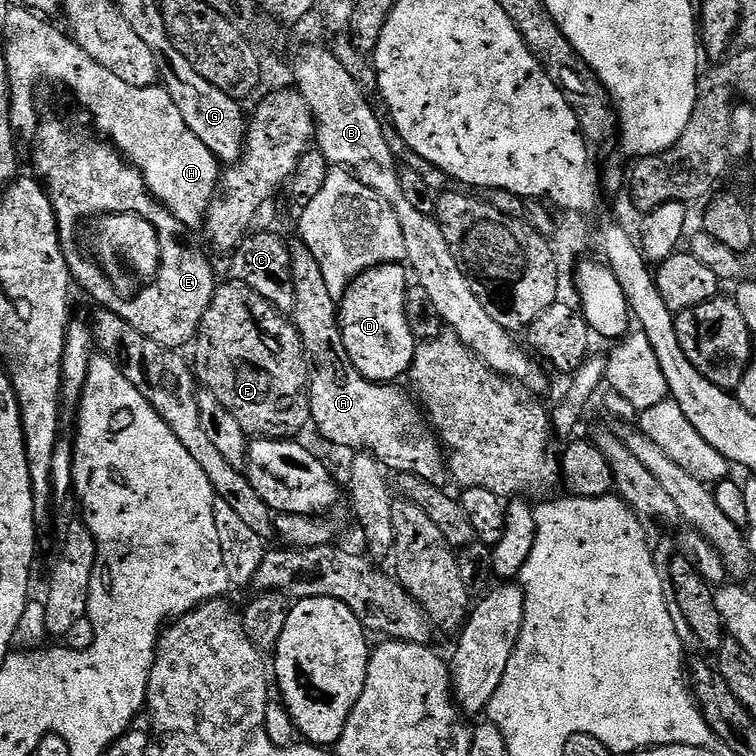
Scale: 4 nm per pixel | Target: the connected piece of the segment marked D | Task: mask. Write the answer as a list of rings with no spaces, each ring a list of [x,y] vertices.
[[[397,262],[394,264],[379,264],[376,268],[366,269],[366,271],[364,271],[361,276],[356,277],[350,287],[345,290],[344,299],[339,301],[338,311],[340,313],[340,329],[344,335],[344,345],[350,354],[350,362],[354,362],[354,366],[368,380],[374,380],[377,382],[399,381],[399,376],[402,375],[403,377],[405,373],[409,371],[409,368],[412,364],[412,359],[415,356],[415,350],[418,345],[418,337],[416,338],[415,334],[412,333],[412,324],[410,321],[408,321],[408,280],[410,284],[410,276],[403,263]]]

